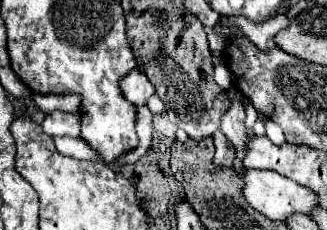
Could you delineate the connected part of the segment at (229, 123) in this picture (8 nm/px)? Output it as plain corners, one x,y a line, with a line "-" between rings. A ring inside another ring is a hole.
234,101
230,103
230,109
224,113
222,117
222,125
220,129
224,131
224,135
234,143
236,147
236,159
234,159
234,169
240,177
244,177
244,165
242,165
242,159
244,159
244,149
250,141
250,135
244,127
244,105
240,101

